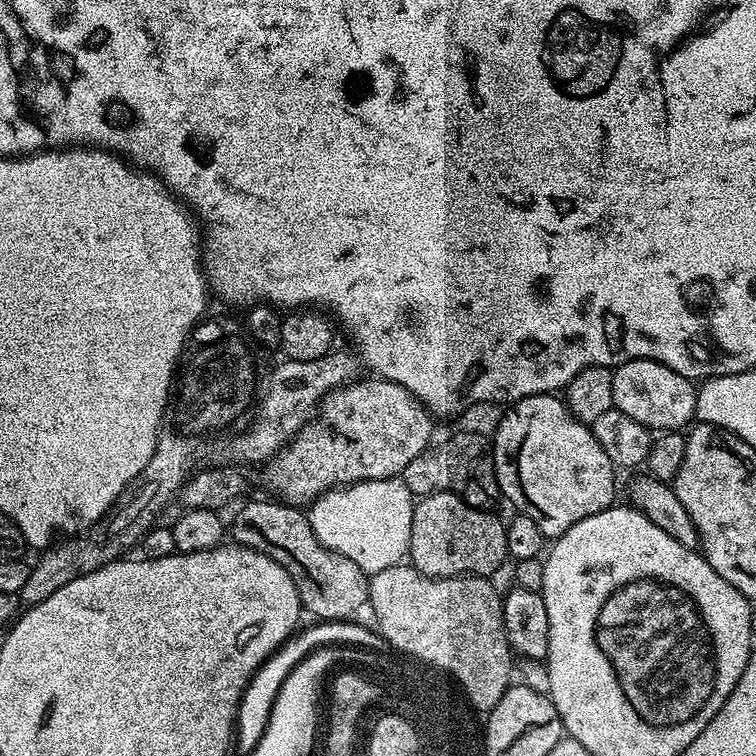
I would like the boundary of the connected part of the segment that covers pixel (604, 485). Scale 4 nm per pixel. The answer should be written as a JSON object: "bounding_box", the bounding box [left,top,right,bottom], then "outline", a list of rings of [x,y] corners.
{"bounding_box":[491,395,617,538],"outline":[[[559,395],[527,396],[508,410],[491,446],[503,499],[508,499],[517,513],[534,518],[546,538],[555,538],[582,518],[613,507],[617,469],[591,427],[574,418]]]}

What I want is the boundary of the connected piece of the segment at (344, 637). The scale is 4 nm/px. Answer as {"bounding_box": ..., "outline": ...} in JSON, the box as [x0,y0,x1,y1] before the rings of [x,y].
{"bounding_box":[238,622,361,748],"outline":[[[324,622],[317,623],[316,628],[308,628],[304,633],[293,635],[284,641],[267,660],[261,664],[260,669],[248,682],[248,688],[244,691],[244,699],[240,701],[238,713],[238,744],[241,748],[257,748],[258,742],[262,742],[262,734],[266,734],[268,724],[268,710],[274,708],[276,696],[283,691],[282,676],[286,674],[286,666],[290,666],[300,654],[314,652],[316,649],[334,644],[345,644],[351,640],[359,640],[361,633],[357,625],[352,623],[349,628],[328,628]]]}

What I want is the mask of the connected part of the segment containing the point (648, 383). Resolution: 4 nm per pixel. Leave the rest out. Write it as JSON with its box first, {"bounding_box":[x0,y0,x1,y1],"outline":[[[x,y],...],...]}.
{"bounding_box":[612,360,697,433],"outline":[[[628,360],[625,364],[616,365],[612,377],[614,378],[612,407],[626,414],[626,418],[634,418],[634,422],[657,433],[684,430],[693,423],[696,414],[697,385],[682,374],[662,366],[662,362]]]}

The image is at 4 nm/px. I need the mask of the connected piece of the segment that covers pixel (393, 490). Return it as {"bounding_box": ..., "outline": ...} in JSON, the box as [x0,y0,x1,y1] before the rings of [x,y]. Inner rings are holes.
{"bounding_box":[306,479,413,574],"outline":[[[403,479],[364,480],[360,484],[337,486],[320,493],[311,501],[306,515],[321,544],[350,558],[350,562],[354,562],[365,574],[371,574],[386,570],[392,564],[399,564],[407,557],[413,507],[412,491],[404,485]]]}

